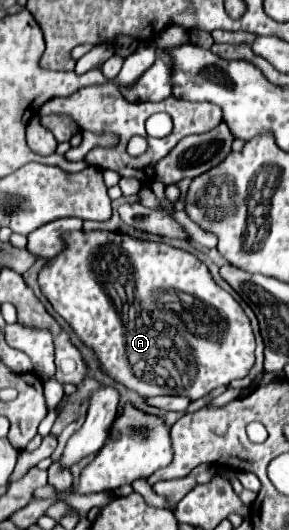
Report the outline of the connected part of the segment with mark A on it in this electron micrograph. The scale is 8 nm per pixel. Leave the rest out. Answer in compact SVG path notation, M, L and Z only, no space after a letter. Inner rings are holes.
M80 231L80 233L70 233L66 235L68 247L66 251L62 251L62 255L56 255L38 275L42 293L48 297L48 301L52 303L52 307L58 311L58 315L62 315L72 329L76 331L76 335L82 339L84 345L92 347L94 353L98 355L102 369L114 377L118 383L138 391L144 397L156 397L156 395L182 395L188 399L200 399L206 393L214 391L216 387L230 383L234 379L242 379L248 375L250 367L254 365L254 335L252 335L252 327L250 327L250 319L246 317L246 313L242 311L242 307L234 301L234 297L230 293L226 293L224 289L220 289L212 275L208 273L206 265L200 263L192 253L170 247L166 243L150 243L150 241L138 241L134 237L128 235L120 235L120 233L108 233L108 231Z

